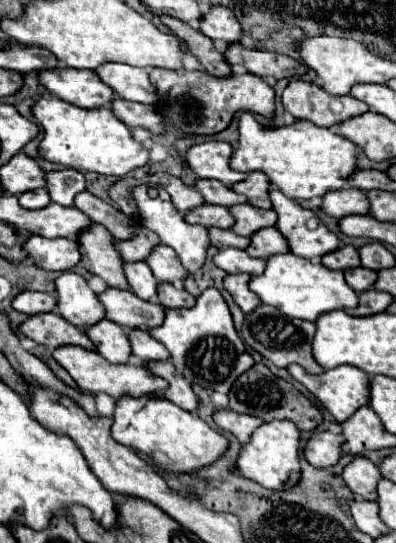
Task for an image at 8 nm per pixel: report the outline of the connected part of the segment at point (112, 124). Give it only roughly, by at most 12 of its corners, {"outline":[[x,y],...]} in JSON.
{"outline":[[32,107],[46,161],[124,177],[148,163],[112,109]]}

